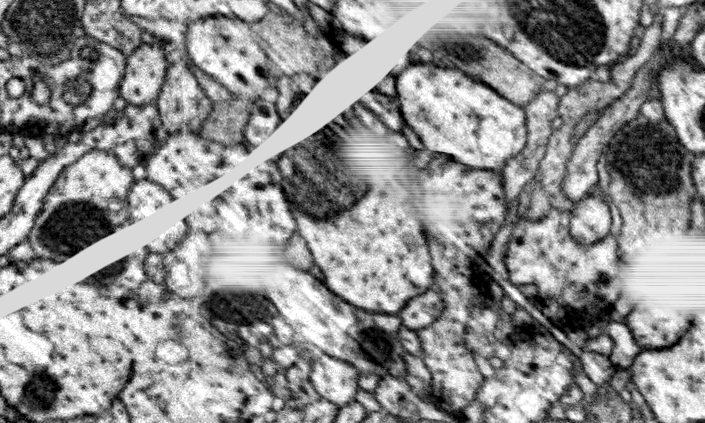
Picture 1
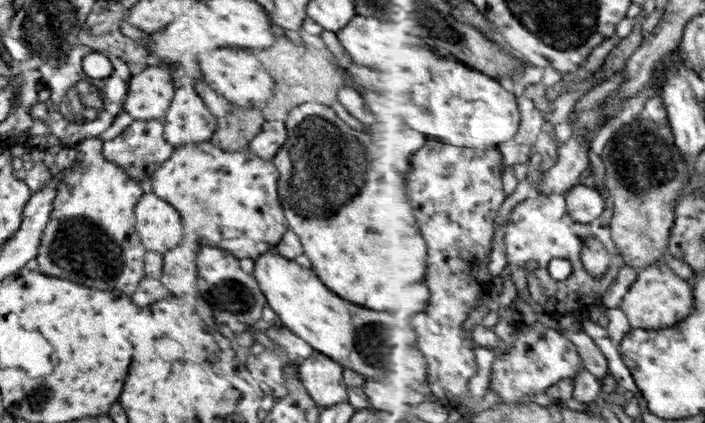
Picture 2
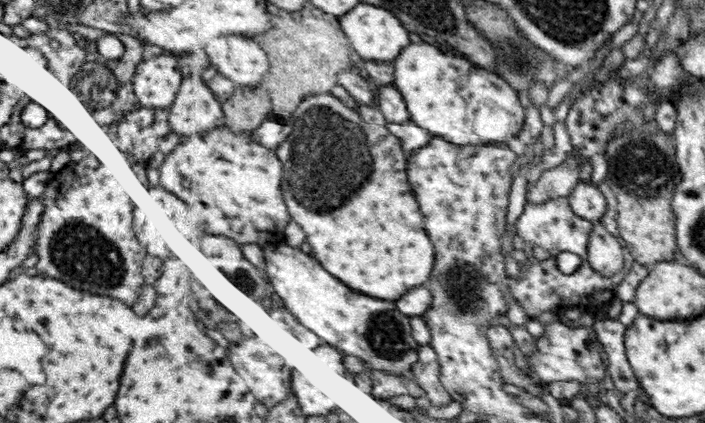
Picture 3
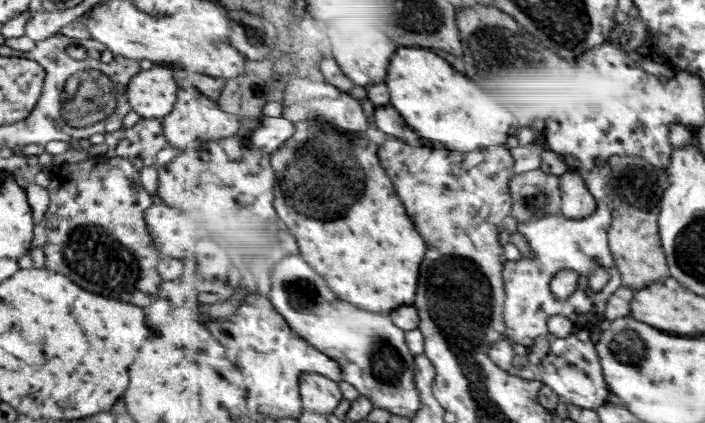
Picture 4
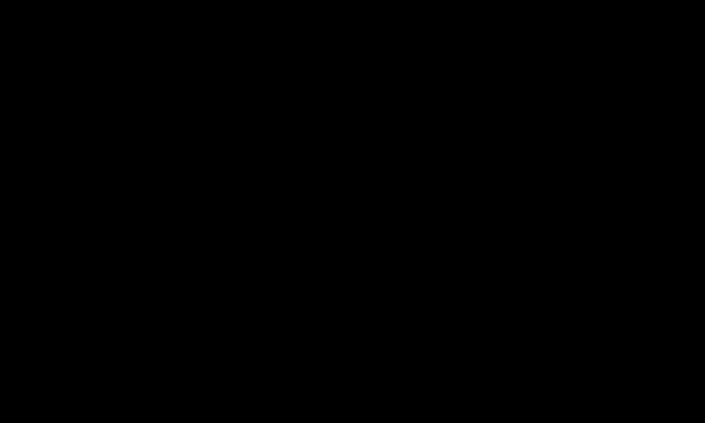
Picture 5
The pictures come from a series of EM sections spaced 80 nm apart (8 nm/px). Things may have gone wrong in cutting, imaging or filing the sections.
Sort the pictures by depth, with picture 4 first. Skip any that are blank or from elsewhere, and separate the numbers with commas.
4, 3, 2, 1

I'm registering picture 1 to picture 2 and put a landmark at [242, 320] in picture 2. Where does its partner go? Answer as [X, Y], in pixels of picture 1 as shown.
[249, 326]

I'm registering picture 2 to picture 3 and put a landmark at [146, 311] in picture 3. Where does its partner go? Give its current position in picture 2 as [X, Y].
[152, 310]

